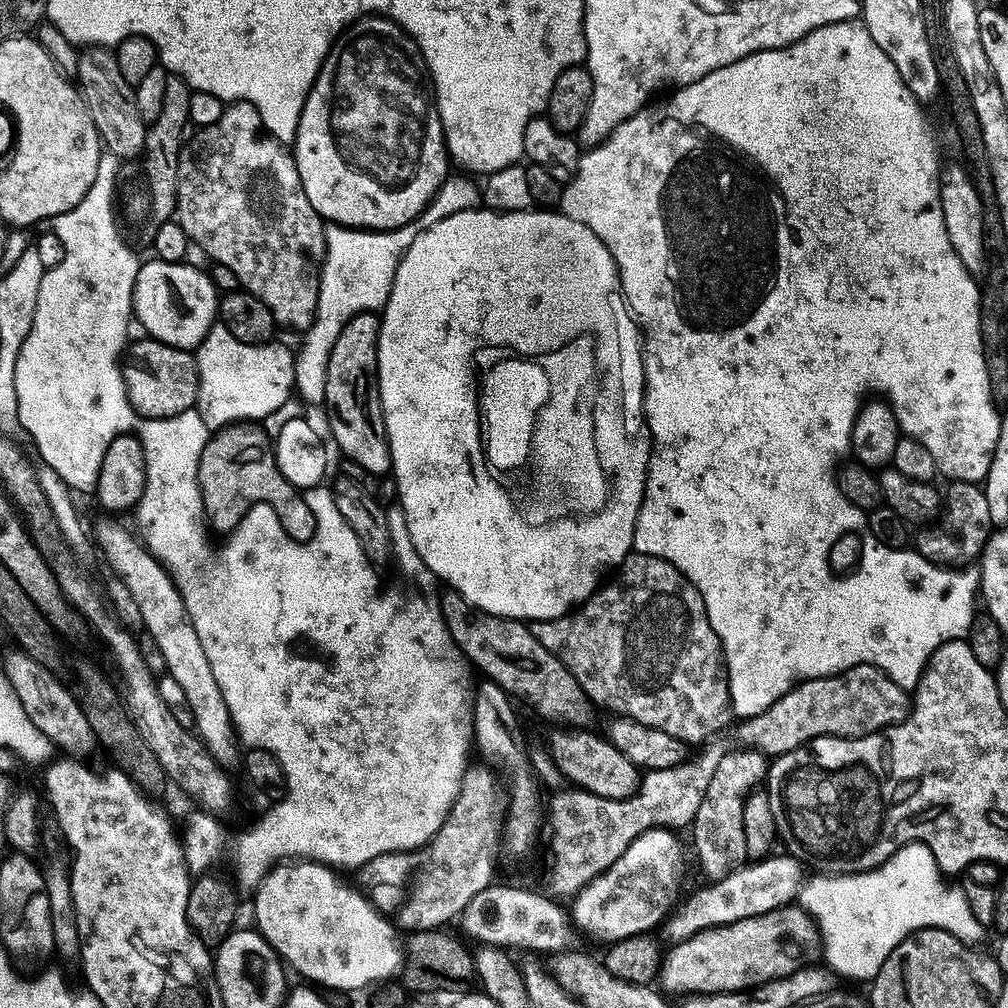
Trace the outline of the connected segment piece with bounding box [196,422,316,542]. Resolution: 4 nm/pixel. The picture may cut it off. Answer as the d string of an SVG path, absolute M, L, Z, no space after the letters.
M241 422L235 426L219 429L208 440L208 445L201 447L196 462L196 477L200 483L200 497L204 503L204 518L209 529L223 534L235 533L236 527L246 518L246 514L256 504L268 504L278 514L280 524L289 536L297 542L307 542L312 539L316 531L316 518L308 506L308 501L292 485L289 480L278 470L276 453L273 441L264 432L259 432L259 427L248 422Z

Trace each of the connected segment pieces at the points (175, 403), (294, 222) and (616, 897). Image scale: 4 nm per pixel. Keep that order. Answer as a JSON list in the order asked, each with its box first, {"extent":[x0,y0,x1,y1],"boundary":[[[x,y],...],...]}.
[{"extent":[122,338,200,420],"boundary":[[[143,338],[131,345],[130,356],[136,359],[136,364],[125,363],[122,371],[124,373],[124,385],[128,387],[128,401],[136,409],[141,417],[150,420],[165,420],[171,416],[177,416],[183,412],[191,412],[197,407],[196,399],[200,389],[200,375],[196,369],[196,358],[191,351],[183,348],[175,348],[169,344],[163,344],[160,340]]]},{"extent":[174,103,326,330],"boundary":[[[229,103],[218,122],[200,128],[197,133],[181,147],[174,165],[175,221],[189,241],[195,247],[197,244],[212,262],[229,268],[238,276],[243,291],[266,302],[277,325],[307,330],[318,306],[326,224],[314,206],[310,206],[306,190],[302,190],[293,153],[268,135],[264,118],[253,104]]]},{"extent":[570,828,684,942],"boundary":[[[652,828],[630,842],[626,854],[622,854],[622,858],[601,876],[596,876],[571,901],[570,916],[575,927],[607,942],[651,933],[651,928],[673,911],[680,883],[684,880],[684,852],[676,836],[675,831]]]}]

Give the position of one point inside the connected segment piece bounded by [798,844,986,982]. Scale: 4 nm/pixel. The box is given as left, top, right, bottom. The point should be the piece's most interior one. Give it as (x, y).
(861, 918)

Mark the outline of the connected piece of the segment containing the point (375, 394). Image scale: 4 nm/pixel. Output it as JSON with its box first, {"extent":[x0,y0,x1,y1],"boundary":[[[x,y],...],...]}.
{"extent":[323,312,392,476],"boundary":[[[363,312],[338,334],[334,350],[330,350],[330,362],[326,374],[326,394],[323,407],[328,408],[328,428],[336,444],[361,468],[372,476],[392,471],[392,451],[388,445],[384,411],[380,401],[378,374],[378,338],[380,316],[376,312]]]}

